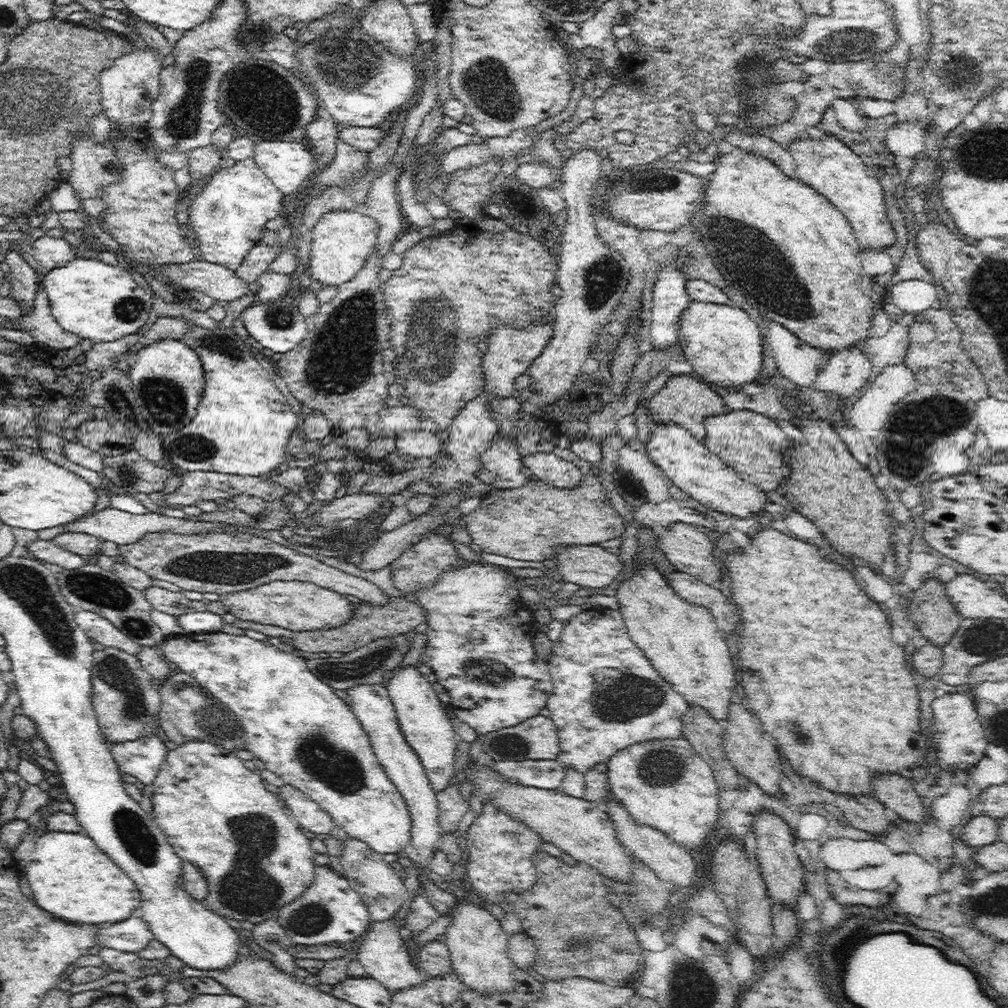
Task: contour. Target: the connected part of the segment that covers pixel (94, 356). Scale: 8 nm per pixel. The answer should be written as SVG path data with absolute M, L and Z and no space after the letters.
M134 333L118 340L96 342L88 352L85 352L84 369L86 371L111 369L112 366L116 366L117 359L123 357L128 347L136 344L140 337L139 333Z

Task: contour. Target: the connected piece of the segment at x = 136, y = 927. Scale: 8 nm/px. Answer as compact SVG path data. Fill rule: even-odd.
M135 914L134 916L120 922L102 924L98 936L99 946L101 948L106 946L107 948L135 953L144 950L153 939L155 939L155 937L150 931L148 923L139 914Z

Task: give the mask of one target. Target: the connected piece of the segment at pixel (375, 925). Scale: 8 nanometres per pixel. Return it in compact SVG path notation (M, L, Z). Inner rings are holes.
M395 916L382 920L382 922L372 922L366 930L368 934L357 952L357 961L362 964L367 976L380 981L380 984L384 988L388 988L392 994L398 990L422 984L429 979L427 974L410 963L408 950L404 947L405 940L399 934L401 928L405 926L405 919L397 920Z

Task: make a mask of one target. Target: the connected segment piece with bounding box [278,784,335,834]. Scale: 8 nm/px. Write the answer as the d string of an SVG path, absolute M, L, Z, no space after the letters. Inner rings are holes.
M286 784L279 788L282 801L289 807L294 817L302 824L301 827L318 834L329 834L335 824L331 816L310 798L310 795Z

